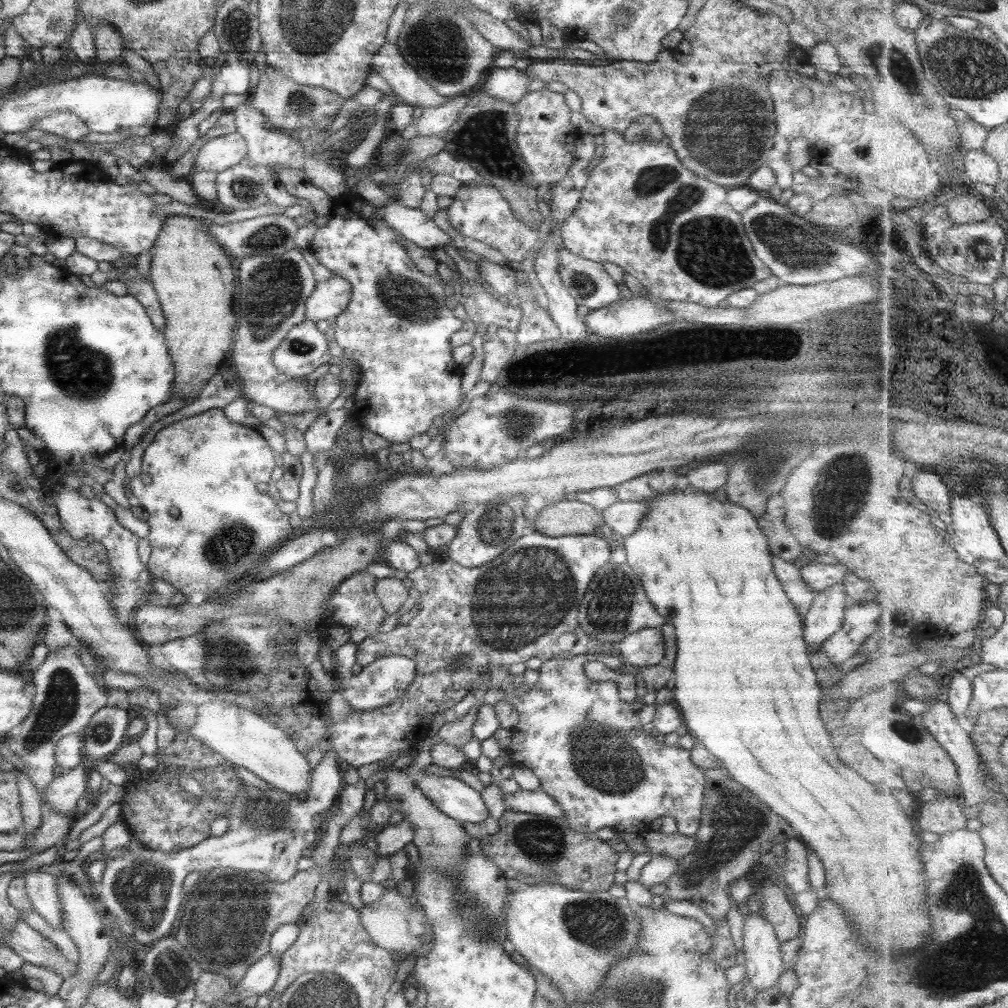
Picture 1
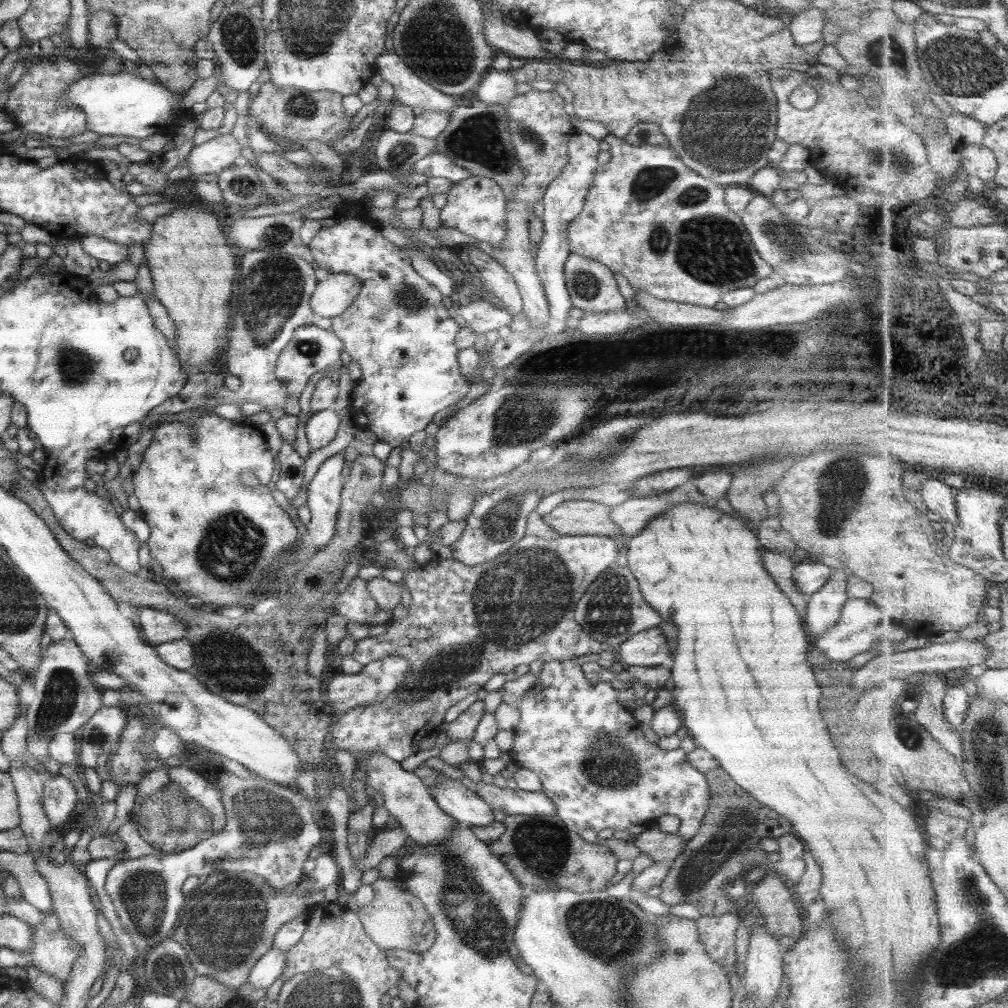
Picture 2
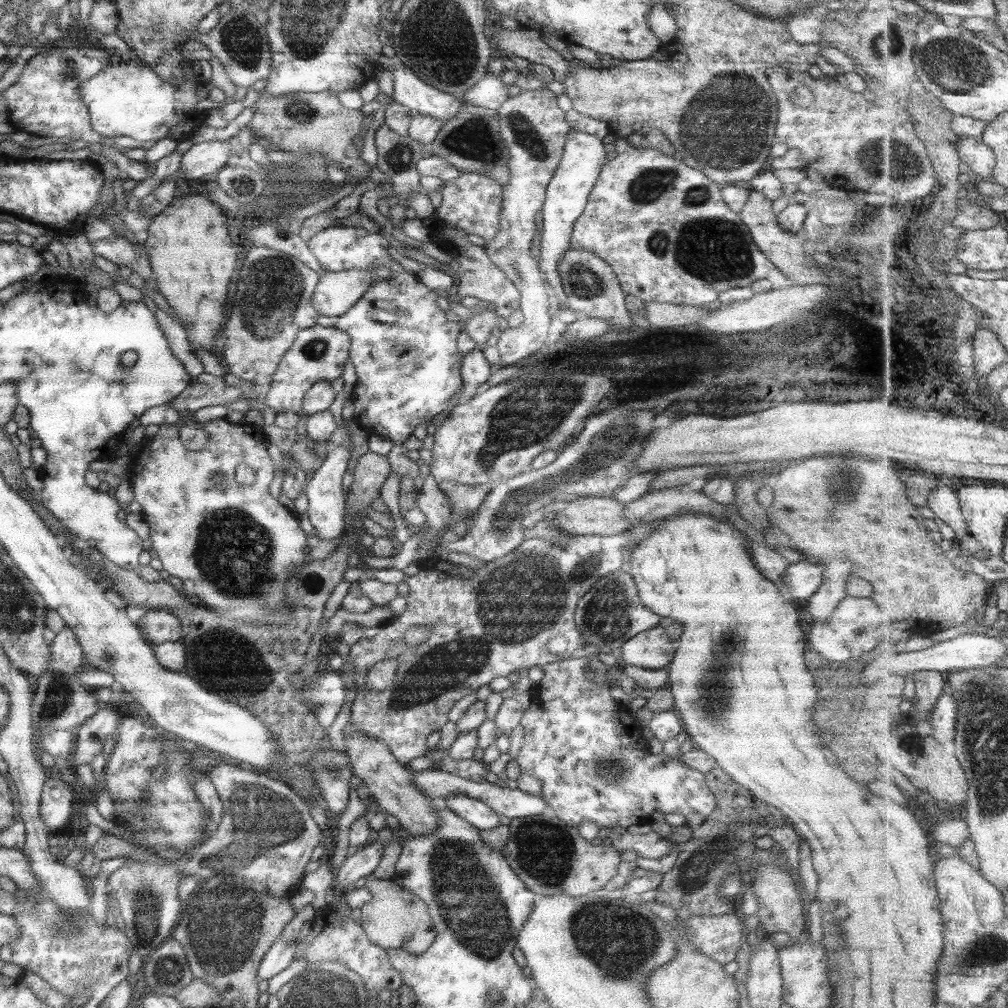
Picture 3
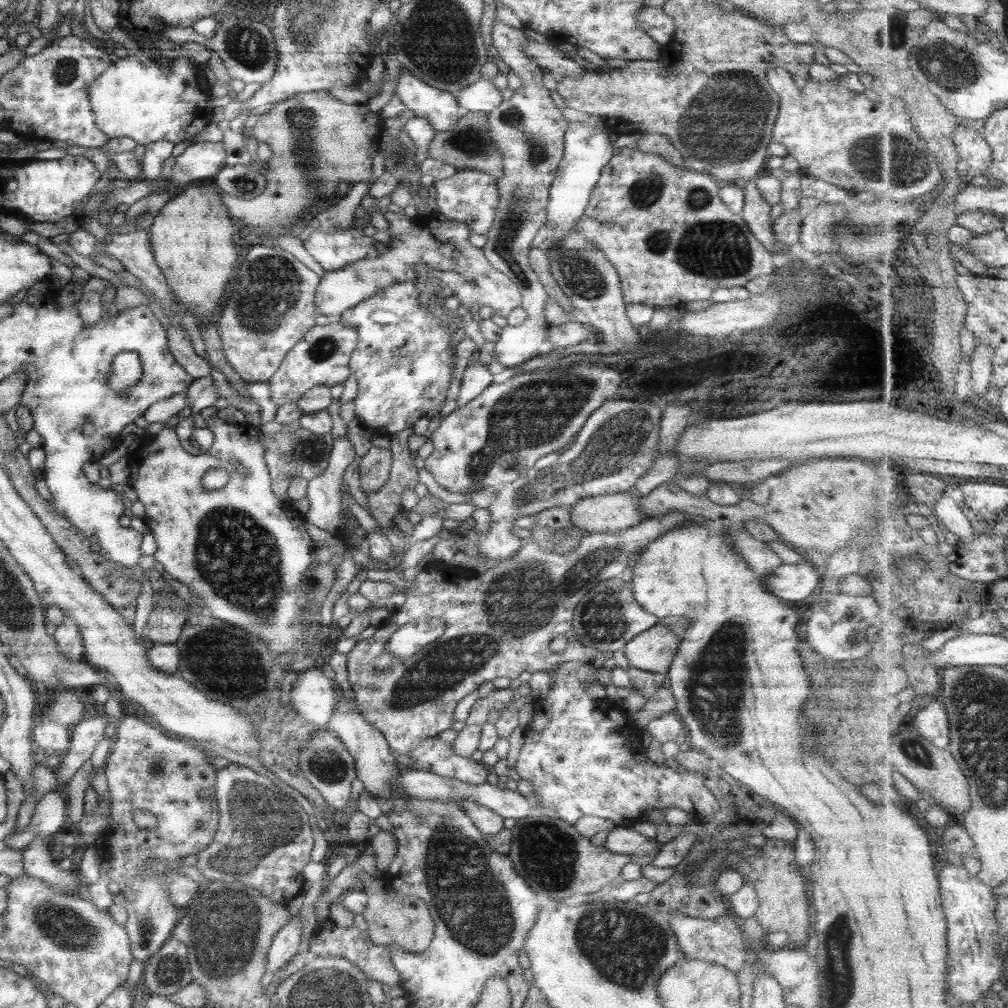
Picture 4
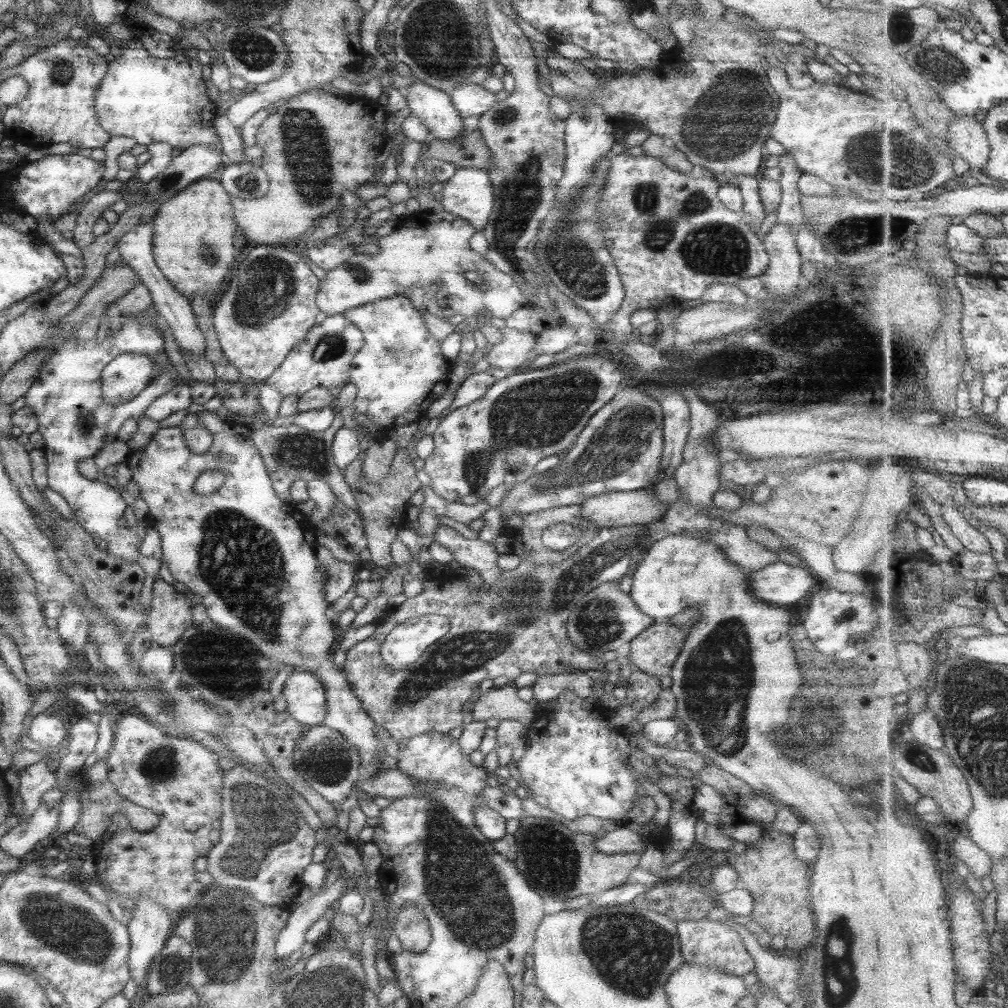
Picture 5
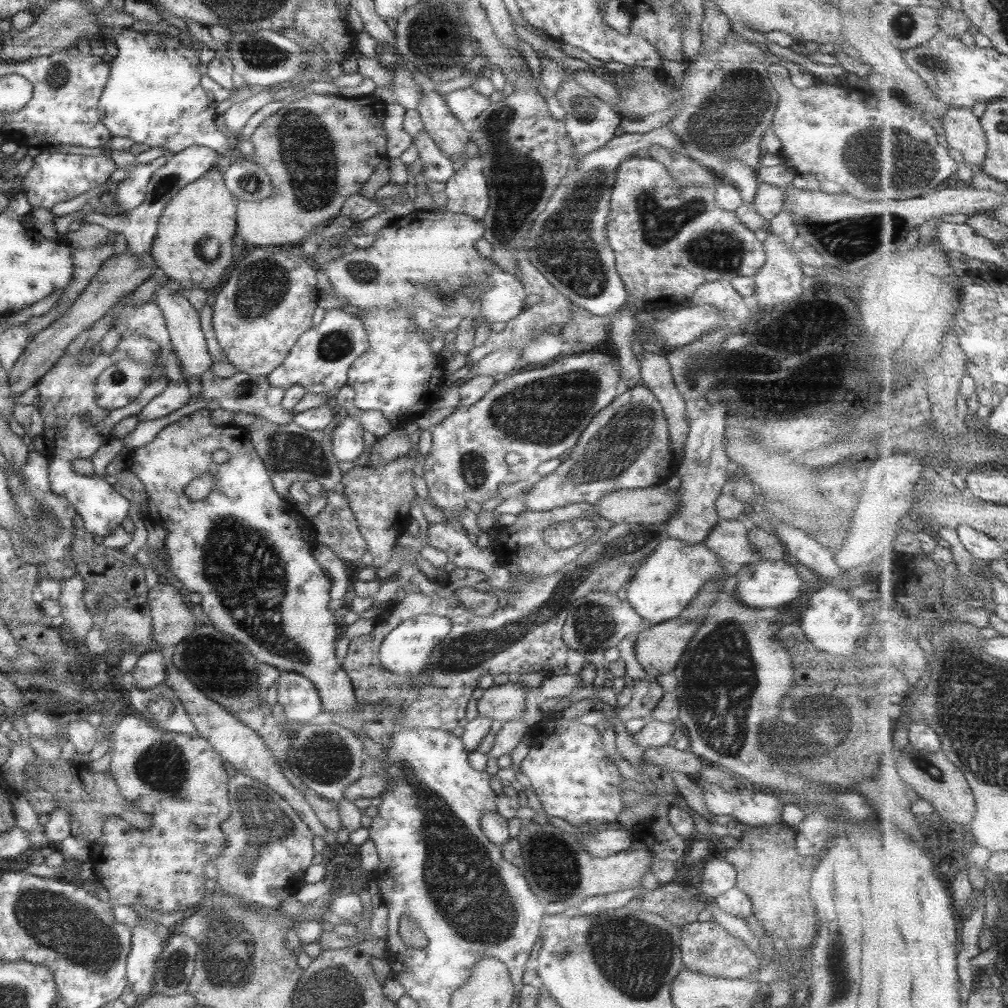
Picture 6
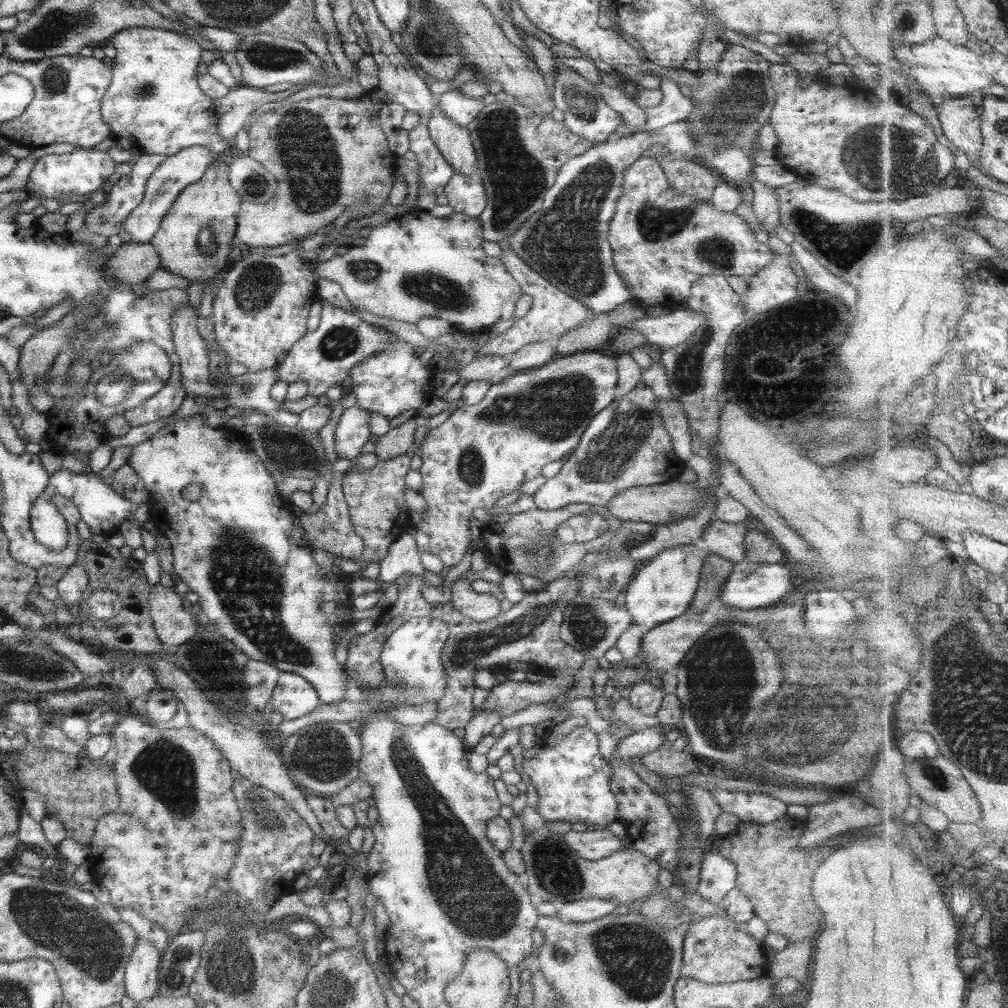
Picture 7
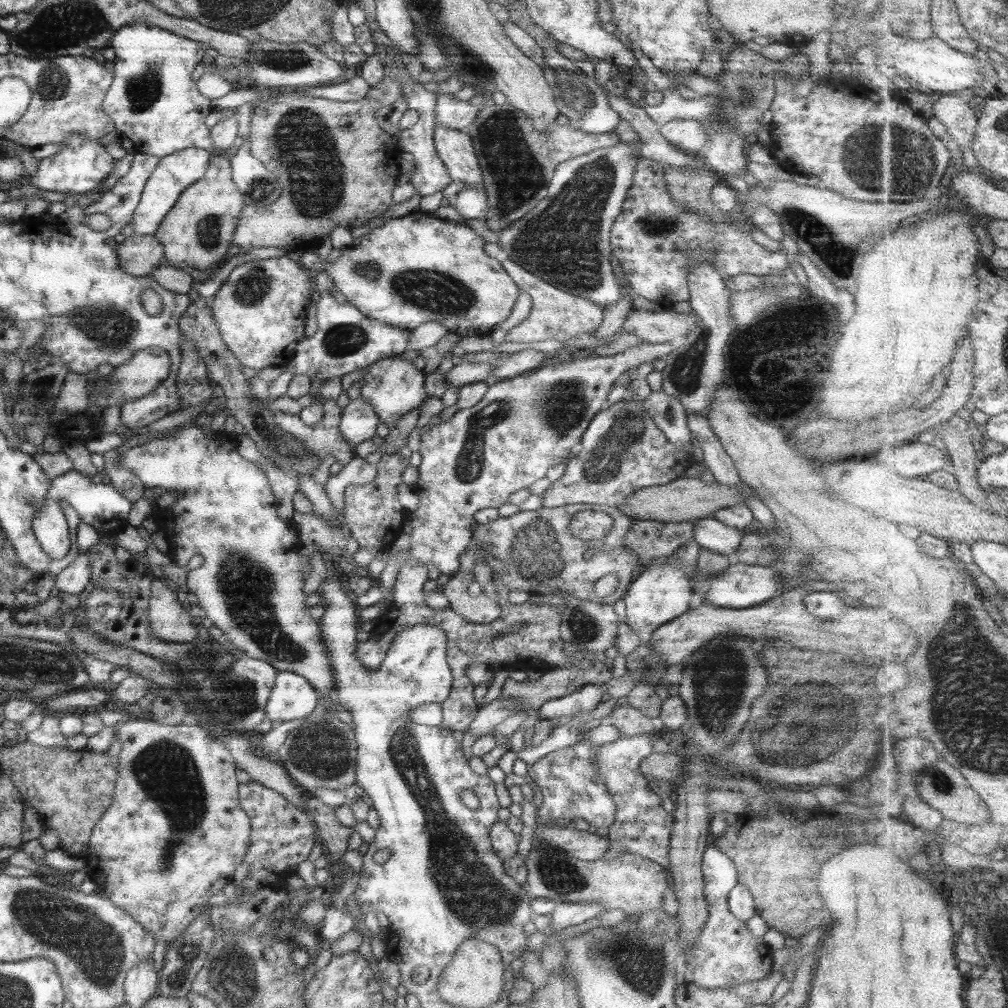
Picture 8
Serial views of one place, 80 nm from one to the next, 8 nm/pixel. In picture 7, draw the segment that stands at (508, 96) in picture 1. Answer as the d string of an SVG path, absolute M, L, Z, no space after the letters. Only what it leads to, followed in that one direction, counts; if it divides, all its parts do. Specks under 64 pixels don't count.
M458 89L443 92L436 96L440 113L457 126L465 127L469 124L479 109L484 105L479 98L463 96Z

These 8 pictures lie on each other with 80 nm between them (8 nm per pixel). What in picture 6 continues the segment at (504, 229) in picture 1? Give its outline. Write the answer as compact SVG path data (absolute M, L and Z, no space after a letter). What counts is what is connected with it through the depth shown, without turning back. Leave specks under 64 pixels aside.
M478 158L456 167L444 182L443 194L447 198L443 205L445 210L482 220L488 205L488 190L480 168Z

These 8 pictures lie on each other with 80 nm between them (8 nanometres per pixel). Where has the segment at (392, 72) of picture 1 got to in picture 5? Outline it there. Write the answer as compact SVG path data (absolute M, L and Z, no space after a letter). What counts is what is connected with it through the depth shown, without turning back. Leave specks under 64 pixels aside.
M417 80L399 89L410 113L427 129L429 138L445 142L462 133L462 118L456 113L448 94Z

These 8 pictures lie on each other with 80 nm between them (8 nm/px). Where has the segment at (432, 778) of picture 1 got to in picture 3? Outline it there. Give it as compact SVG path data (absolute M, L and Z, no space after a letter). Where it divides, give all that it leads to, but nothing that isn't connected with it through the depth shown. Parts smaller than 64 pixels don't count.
M464 794L446 796L442 806L466 820L479 832L491 831L495 826L500 825L498 814L495 814L486 804Z

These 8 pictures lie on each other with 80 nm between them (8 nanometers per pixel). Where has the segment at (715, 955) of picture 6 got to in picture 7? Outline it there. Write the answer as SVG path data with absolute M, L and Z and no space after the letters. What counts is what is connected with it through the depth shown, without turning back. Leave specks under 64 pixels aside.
M705 916L688 925L682 940L680 978L691 978L703 984L724 984L754 980L765 975L769 961L761 942L748 935L729 919Z

